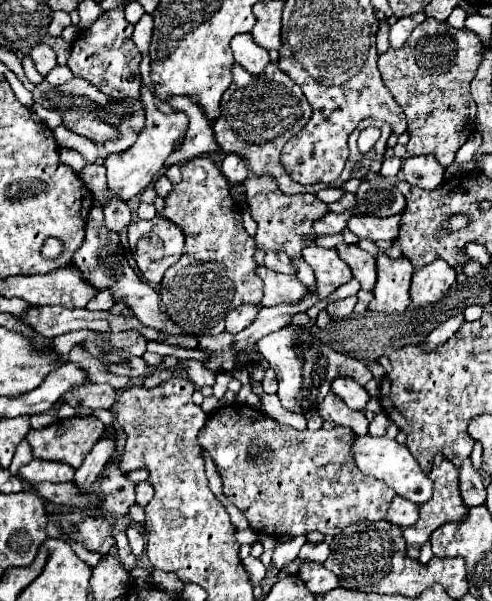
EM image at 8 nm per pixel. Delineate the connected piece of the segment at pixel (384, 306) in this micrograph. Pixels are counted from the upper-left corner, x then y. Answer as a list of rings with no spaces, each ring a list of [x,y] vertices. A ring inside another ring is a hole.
[[[378,253],[376,257],[376,285],[372,289],[374,299],[368,303],[370,311],[382,311],[382,313],[394,313],[394,311],[406,311],[408,307],[408,289],[414,269],[410,267],[410,261],[406,257],[390,259],[384,253]]]

